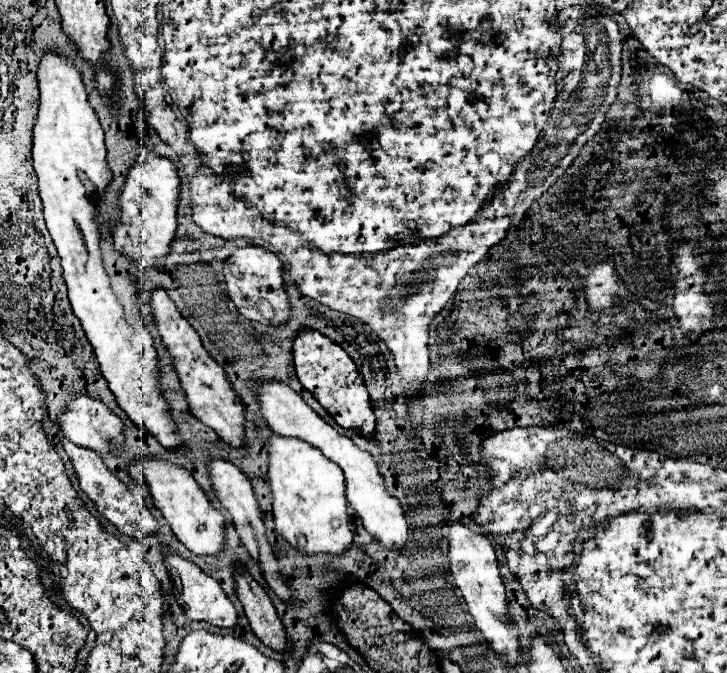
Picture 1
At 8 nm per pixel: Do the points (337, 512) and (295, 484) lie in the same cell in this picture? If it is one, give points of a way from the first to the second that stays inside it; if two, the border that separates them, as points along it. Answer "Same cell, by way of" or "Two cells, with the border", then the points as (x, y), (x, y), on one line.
Same cell, by way of (316, 499)

